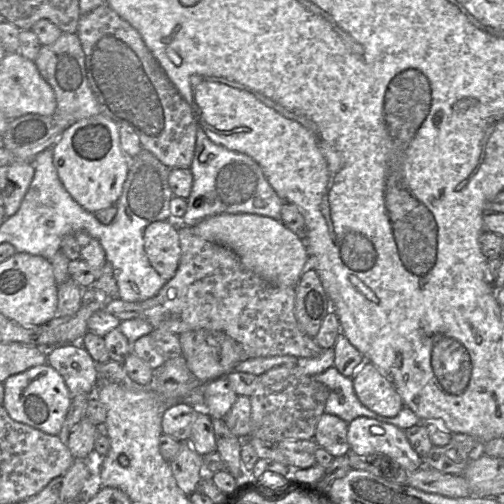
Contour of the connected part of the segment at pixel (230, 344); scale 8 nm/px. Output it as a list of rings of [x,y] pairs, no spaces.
[[[199,329],[178,335],[182,347],[182,355],[192,374],[201,382],[208,383],[227,375],[234,367],[249,359],[243,346],[229,335],[221,331]]]

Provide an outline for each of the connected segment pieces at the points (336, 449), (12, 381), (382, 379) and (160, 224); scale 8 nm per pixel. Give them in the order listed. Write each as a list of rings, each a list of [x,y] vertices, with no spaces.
[[[324,413],[318,421],[314,441],[334,458],[348,455],[351,450],[347,432],[347,422],[336,415]]]
[[[45,363],[12,375],[4,382],[4,388],[3,406],[14,421],[46,434],[60,434],[71,405],[71,395],[63,377],[51,365]]]
[[[366,361],[352,377],[354,391],[369,410],[385,417],[395,417],[404,403],[394,385],[370,361]]]
[[[169,220],[155,221],[144,229],[143,240],[152,267],[166,281],[170,280],[181,258],[178,229]]]

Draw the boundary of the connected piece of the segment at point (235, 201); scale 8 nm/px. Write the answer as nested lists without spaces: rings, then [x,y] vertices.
[[[198,125],[190,170],[193,185],[186,199],[187,210],[181,219],[184,226],[194,227],[205,218],[223,213],[257,214],[281,220],[284,201],[269,184],[259,164],[246,154],[215,144]]]

